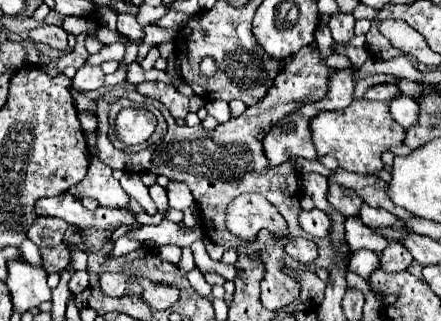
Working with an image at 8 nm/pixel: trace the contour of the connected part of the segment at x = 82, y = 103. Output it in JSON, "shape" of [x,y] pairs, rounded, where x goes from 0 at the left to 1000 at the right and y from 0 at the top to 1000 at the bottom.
{"shape":[[[163,280],[163,305],[168,305],[168,330],[172,330],[177,343],[204,343],[204,349],[218,343],[218,336],[213,336],[213,312],[200,305],[195,293]]]}

